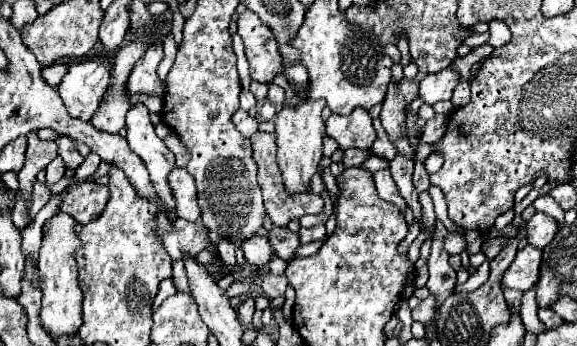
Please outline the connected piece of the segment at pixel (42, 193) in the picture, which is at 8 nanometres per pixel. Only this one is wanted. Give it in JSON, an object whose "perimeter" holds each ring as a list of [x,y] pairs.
{"perimeter":[[[34,184],[34,200],[30,204],[32,214],[38,214],[38,210],[51,199],[52,192],[45,184]]]}

